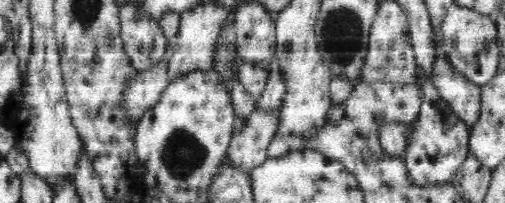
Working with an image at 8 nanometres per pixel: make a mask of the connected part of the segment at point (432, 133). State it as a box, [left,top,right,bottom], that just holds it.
[404,65,470,187]

